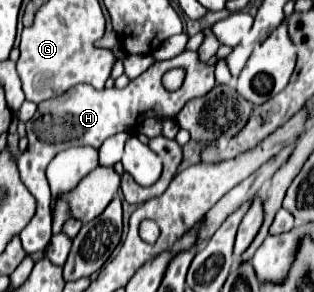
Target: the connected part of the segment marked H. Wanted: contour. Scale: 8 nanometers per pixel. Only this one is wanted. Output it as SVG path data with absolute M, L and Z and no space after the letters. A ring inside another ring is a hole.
M185 51L169 61L155 61L143 75L133 79L125 89L103 89L97 91L89 85L77 85L69 89L67 93L47 99L37 107L37 113L27 121L27 139L29 147L23 155L19 155L19 171L21 181L29 187L33 197L37 199L37 213L31 219L31 223L19 233L19 239L23 243L23 249L31 253L45 251L49 239L51 239L51 203L53 195L45 177L45 169L51 163L51 159L69 147L95 147L99 149L105 139L119 131L129 131L137 127L143 121L145 113L153 113L157 119L175 119L177 111L193 99L207 95L213 87L217 87L215 81L215 63L201 61L197 51ZM171 69L183 69L185 81L177 91L167 91L163 87L163 75Z

